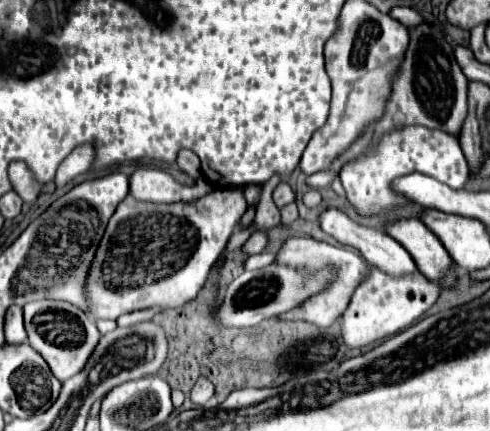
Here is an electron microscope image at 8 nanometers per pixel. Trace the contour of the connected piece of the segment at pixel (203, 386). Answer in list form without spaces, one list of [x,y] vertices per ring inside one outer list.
[[[199,377],[191,389],[191,401],[197,405],[205,405],[213,397],[213,383],[207,377]]]

